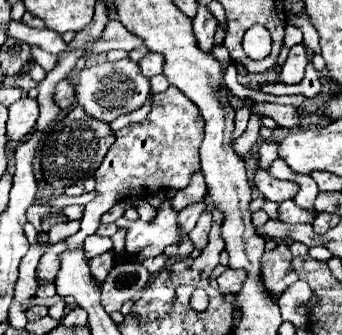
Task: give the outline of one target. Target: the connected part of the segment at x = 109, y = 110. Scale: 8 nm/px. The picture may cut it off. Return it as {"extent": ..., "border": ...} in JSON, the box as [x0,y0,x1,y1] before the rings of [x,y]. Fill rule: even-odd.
{"extent":[66,58,150,124],"border":[[[130,58],[118,60],[118,62],[104,62],[104,64],[94,64],[84,70],[72,70],[66,80],[74,84],[76,88],[76,102],[84,108],[84,112],[100,122],[110,124],[122,114],[134,112],[144,106],[144,102],[150,98],[150,80],[142,76],[140,68],[136,62]]]}

